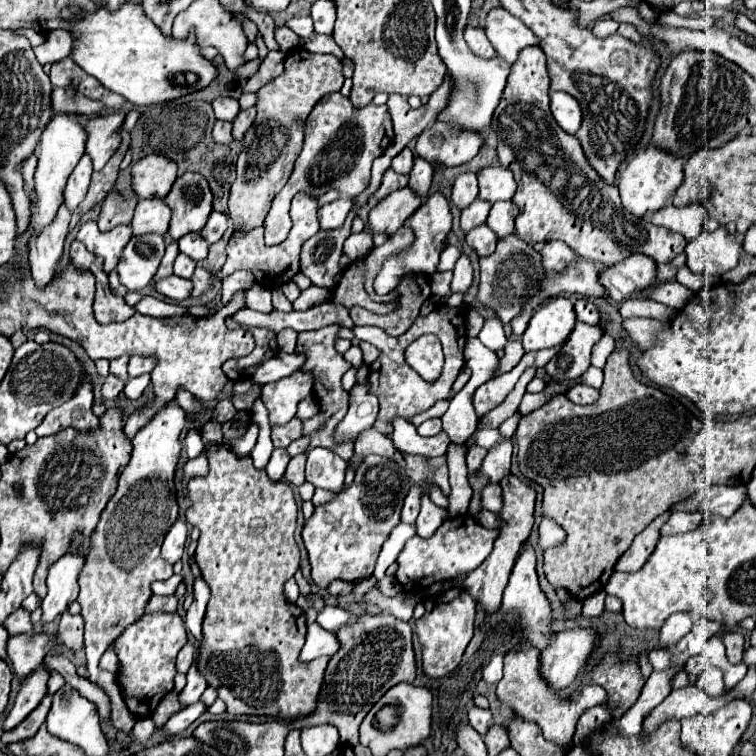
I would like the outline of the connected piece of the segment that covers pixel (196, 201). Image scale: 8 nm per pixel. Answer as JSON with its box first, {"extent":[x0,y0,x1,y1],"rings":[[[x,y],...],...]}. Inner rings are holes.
{"extent":[165,173,213,241],"rings":[[[183,173],[173,183],[173,189],[165,197],[165,203],[173,211],[167,233],[177,241],[187,233],[201,231],[205,227],[211,215],[213,195],[203,175]]]}

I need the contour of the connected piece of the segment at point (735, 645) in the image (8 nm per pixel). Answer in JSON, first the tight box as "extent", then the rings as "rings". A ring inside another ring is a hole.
{"extent":[721,631,745,663],"rings":[[[725,631],[721,635],[721,641],[725,645],[727,651],[727,659],[731,663],[739,663],[743,659],[743,651],[745,651],[745,639],[739,631]]]}

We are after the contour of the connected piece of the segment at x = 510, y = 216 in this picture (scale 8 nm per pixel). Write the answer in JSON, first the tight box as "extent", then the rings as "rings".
{"extent":[487,201,517,237],"rings":[[[501,201],[495,203],[489,211],[487,217],[487,227],[495,231],[497,237],[505,237],[511,235],[515,231],[515,217],[517,217],[517,205],[513,205],[513,201]]]}

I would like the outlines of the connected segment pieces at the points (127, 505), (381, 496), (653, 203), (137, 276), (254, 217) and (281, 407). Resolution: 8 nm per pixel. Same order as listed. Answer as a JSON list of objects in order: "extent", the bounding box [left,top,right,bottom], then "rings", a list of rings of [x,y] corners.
[{"extent":[77,401,187,732],"rings":[[[173,401],[133,437],[131,461],[119,477],[115,495],[101,513],[101,521],[91,535],[89,559],[79,575],[77,601],[81,603],[81,615],[85,619],[87,679],[97,683],[109,696],[111,724],[117,731],[131,732],[137,718],[127,709],[115,677],[99,669],[99,659],[123,629],[145,613],[145,605],[151,597],[151,583],[173,575],[173,565],[161,557],[161,541],[169,531],[169,521],[173,525],[179,515],[179,505],[175,501],[175,469],[179,461],[179,435],[187,423],[185,411]]]},{"extent":[301,455,409,589],"rings":[[[369,455],[357,467],[353,483],[343,493],[339,493],[335,499],[327,501],[325,505],[315,507],[313,515],[303,525],[301,537],[303,537],[303,543],[309,553],[311,579],[315,581],[317,587],[327,589],[329,583],[337,581],[337,579],[351,583],[351,581],[373,575],[373,567],[375,567],[377,555],[381,551],[381,545],[389,537],[391,529],[399,523],[401,505],[403,505],[407,491],[409,491],[409,477],[401,465],[397,465],[385,457],[379,457],[379,455]]]},{"extent":[617,143,681,217],"rings":[[[653,143],[645,149],[637,151],[623,171],[619,171],[617,187],[619,197],[625,207],[625,211],[637,215],[637,217],[649,217],[653,211],[661,209],[671,201],[671,195],[675,193],[677,185],[681,185],[681,157],[667,153],[663,149],[657,149]]]},{"extent":[117,233,165,291],"rings":[[[149,233],[141,237],[131,237],[117,265],[121,283],[129,291],[145,289],[153,281],[153,275],[161,263],[163,253],[165,253],[163,235]]]},{"extent":[229,49,345,233],"rings":[[[297,49],[295,59],[285,59],[283,75],[259,89],[255,105],[257,117],[245,133],[243,151],[237,159],[237,179],[229,191],[229,217],[233,221],[233,233],[243,233],[263,225],[273,197],[285,187],[295,159],[301,153],[307,115],[321,97],[339,91],[343,81],[345,77],[337,57]]]},{"extent":[261,371,313,425],"rings":[[[297,371],[287,379],[263,385],[261,401],[269,411],[271,425],[285,425],[297,413],[299,401],[309,397],[313,391],[313,377],[311,373]]]}]

